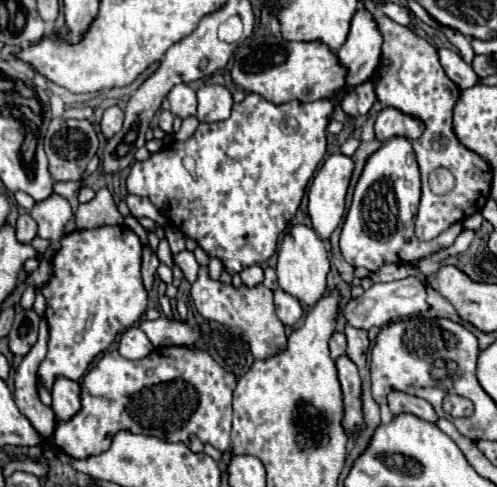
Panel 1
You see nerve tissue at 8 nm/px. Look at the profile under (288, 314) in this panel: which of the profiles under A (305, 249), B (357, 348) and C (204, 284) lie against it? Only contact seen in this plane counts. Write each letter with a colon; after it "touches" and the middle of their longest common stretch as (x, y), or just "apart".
A: touches (293, 296)
B: apart
C: touches (276, 311)

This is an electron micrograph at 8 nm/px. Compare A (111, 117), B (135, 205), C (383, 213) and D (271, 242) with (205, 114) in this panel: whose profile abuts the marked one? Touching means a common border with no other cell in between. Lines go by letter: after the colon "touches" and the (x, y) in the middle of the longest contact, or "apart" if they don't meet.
A: apart
B: apart
C: apart
D: touches (219, 120)

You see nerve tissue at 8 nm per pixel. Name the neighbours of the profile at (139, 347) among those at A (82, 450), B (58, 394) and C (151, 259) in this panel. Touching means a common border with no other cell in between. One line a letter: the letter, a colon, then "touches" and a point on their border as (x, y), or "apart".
A: touches (132, 359)
B: apart
C: apart

